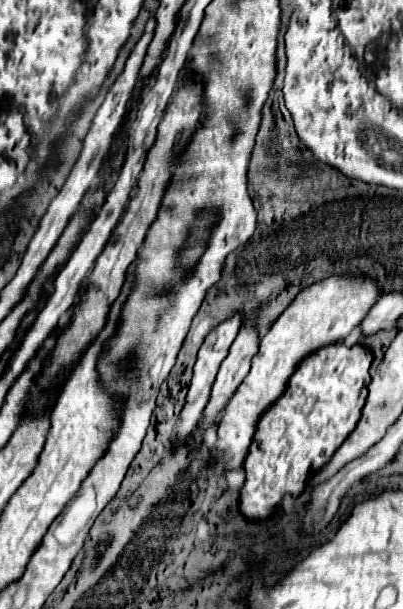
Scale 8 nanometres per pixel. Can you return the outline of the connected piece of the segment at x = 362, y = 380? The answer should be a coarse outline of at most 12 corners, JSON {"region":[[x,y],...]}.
{"region":[[330,343],[258,419],[240,509],[272,515],[354,431],[372,351]]}

